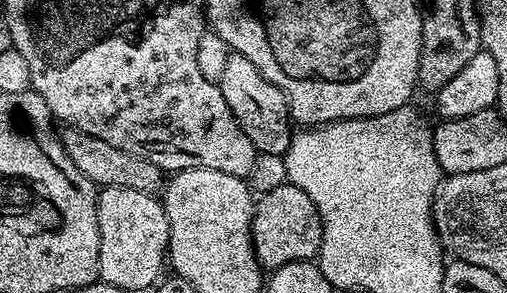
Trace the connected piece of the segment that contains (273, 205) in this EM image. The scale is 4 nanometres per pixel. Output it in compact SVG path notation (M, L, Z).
M285 184L259 195L252 211L252 247L265 271L271 272L287 262L307 262L320 253L324 224L314 200L302 188Z

